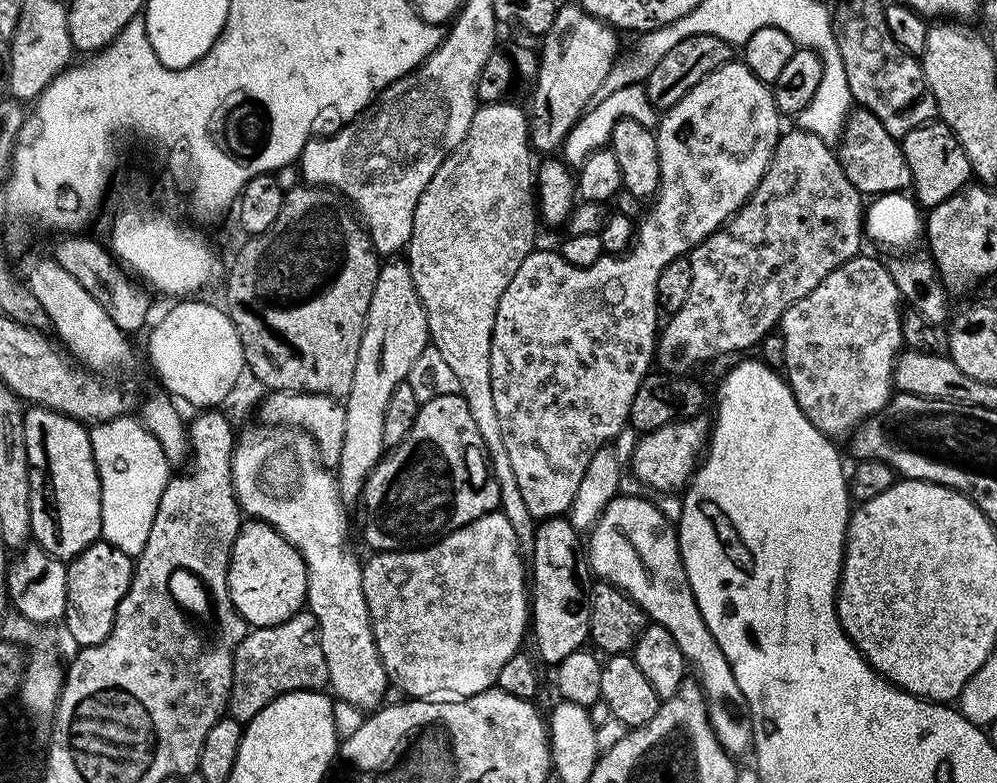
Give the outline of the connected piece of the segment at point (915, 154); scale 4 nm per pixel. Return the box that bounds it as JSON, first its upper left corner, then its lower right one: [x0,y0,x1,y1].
[900,122,973,209]

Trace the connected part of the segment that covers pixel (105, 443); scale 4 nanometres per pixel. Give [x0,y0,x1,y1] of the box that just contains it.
[91,414,170,557]

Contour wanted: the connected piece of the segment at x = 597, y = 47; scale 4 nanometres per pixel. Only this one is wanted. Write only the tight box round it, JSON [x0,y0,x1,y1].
[528,3,618,154]

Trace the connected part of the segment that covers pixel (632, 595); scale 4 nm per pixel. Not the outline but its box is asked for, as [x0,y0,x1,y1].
[586,496,752,758]

